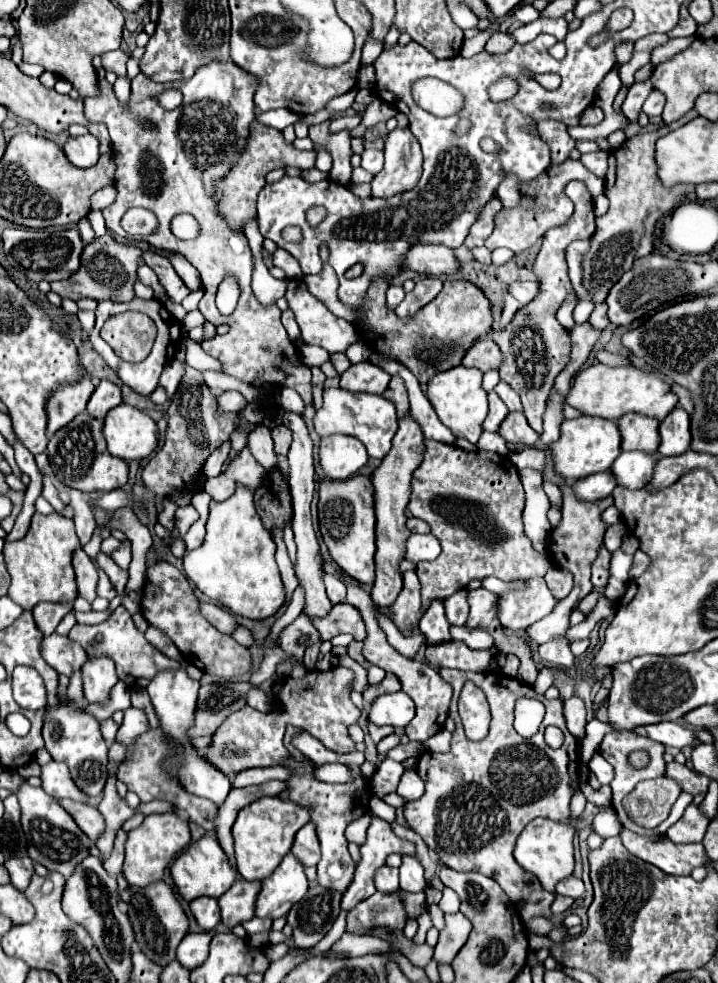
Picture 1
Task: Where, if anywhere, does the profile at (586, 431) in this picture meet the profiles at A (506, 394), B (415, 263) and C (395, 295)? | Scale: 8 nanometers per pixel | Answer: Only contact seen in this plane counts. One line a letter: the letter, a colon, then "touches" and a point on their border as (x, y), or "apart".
A: apart
B: apart
C: apart

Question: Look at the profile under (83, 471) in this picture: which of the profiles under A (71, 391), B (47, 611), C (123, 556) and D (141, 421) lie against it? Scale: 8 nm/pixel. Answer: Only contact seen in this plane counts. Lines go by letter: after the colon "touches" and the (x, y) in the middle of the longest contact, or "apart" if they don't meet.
A: touches (67, 424)
B: apart
C: apart
D: touches (107, 447)

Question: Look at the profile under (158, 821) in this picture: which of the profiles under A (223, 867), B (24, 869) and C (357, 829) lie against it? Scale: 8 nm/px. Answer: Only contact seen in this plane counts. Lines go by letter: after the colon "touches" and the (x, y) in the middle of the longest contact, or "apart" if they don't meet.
A: touches (177, 855)
B: apart
C: apart

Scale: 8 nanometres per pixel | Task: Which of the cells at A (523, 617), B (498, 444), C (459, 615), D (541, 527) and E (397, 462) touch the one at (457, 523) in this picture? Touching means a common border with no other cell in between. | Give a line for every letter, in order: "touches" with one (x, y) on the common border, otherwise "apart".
A: touches (534, 576)
B: touches (493, 452)
C: touches (454, 592)
D: touches (522, 514)
E: touches (413, 473)

